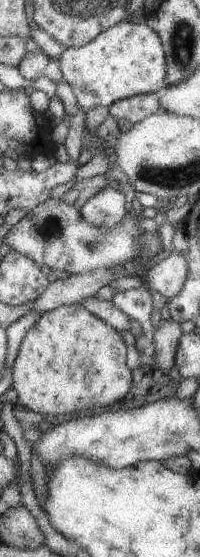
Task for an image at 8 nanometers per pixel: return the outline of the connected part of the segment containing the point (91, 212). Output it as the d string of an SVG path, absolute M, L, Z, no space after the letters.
M107 186L85 202L79 211L90 225L111 229L128 213L127 207L125 195Z

